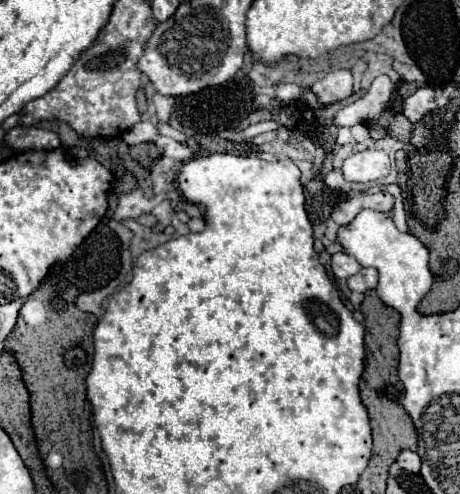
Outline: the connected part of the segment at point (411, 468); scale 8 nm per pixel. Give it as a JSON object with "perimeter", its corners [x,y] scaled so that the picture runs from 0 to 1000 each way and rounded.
{"perimeter":[[[872,911],[867,927],[850,941],[846,960],[852,966],[863,966],[872,951],[880,955],[893,955],[893,960],[907,960],[915,947],[915,931],[907,923],[907,915],[893,915],[893,911]]]}

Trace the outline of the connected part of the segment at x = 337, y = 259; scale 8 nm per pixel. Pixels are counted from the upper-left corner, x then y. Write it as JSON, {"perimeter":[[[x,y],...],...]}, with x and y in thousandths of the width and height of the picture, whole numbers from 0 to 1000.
{"perimeter":[[[737,510],[737,514],[724,514],[720,522],[720,547],[728,555],[728,563],[759,563],[767,555],[776,555],[789,538],[759,514],[750,510]]]}

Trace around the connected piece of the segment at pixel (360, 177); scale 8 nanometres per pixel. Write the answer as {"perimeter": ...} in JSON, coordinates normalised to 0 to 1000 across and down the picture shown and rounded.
{"perimeter":[[[833,304],[772,308],[746,328],[746,356],[759,368],[824,368],[850,348],[850,320]]]}

